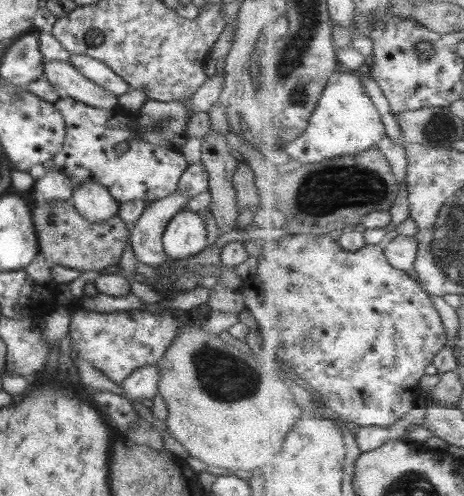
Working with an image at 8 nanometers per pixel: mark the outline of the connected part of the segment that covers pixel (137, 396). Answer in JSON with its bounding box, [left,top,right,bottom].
[119,364,157,401]

